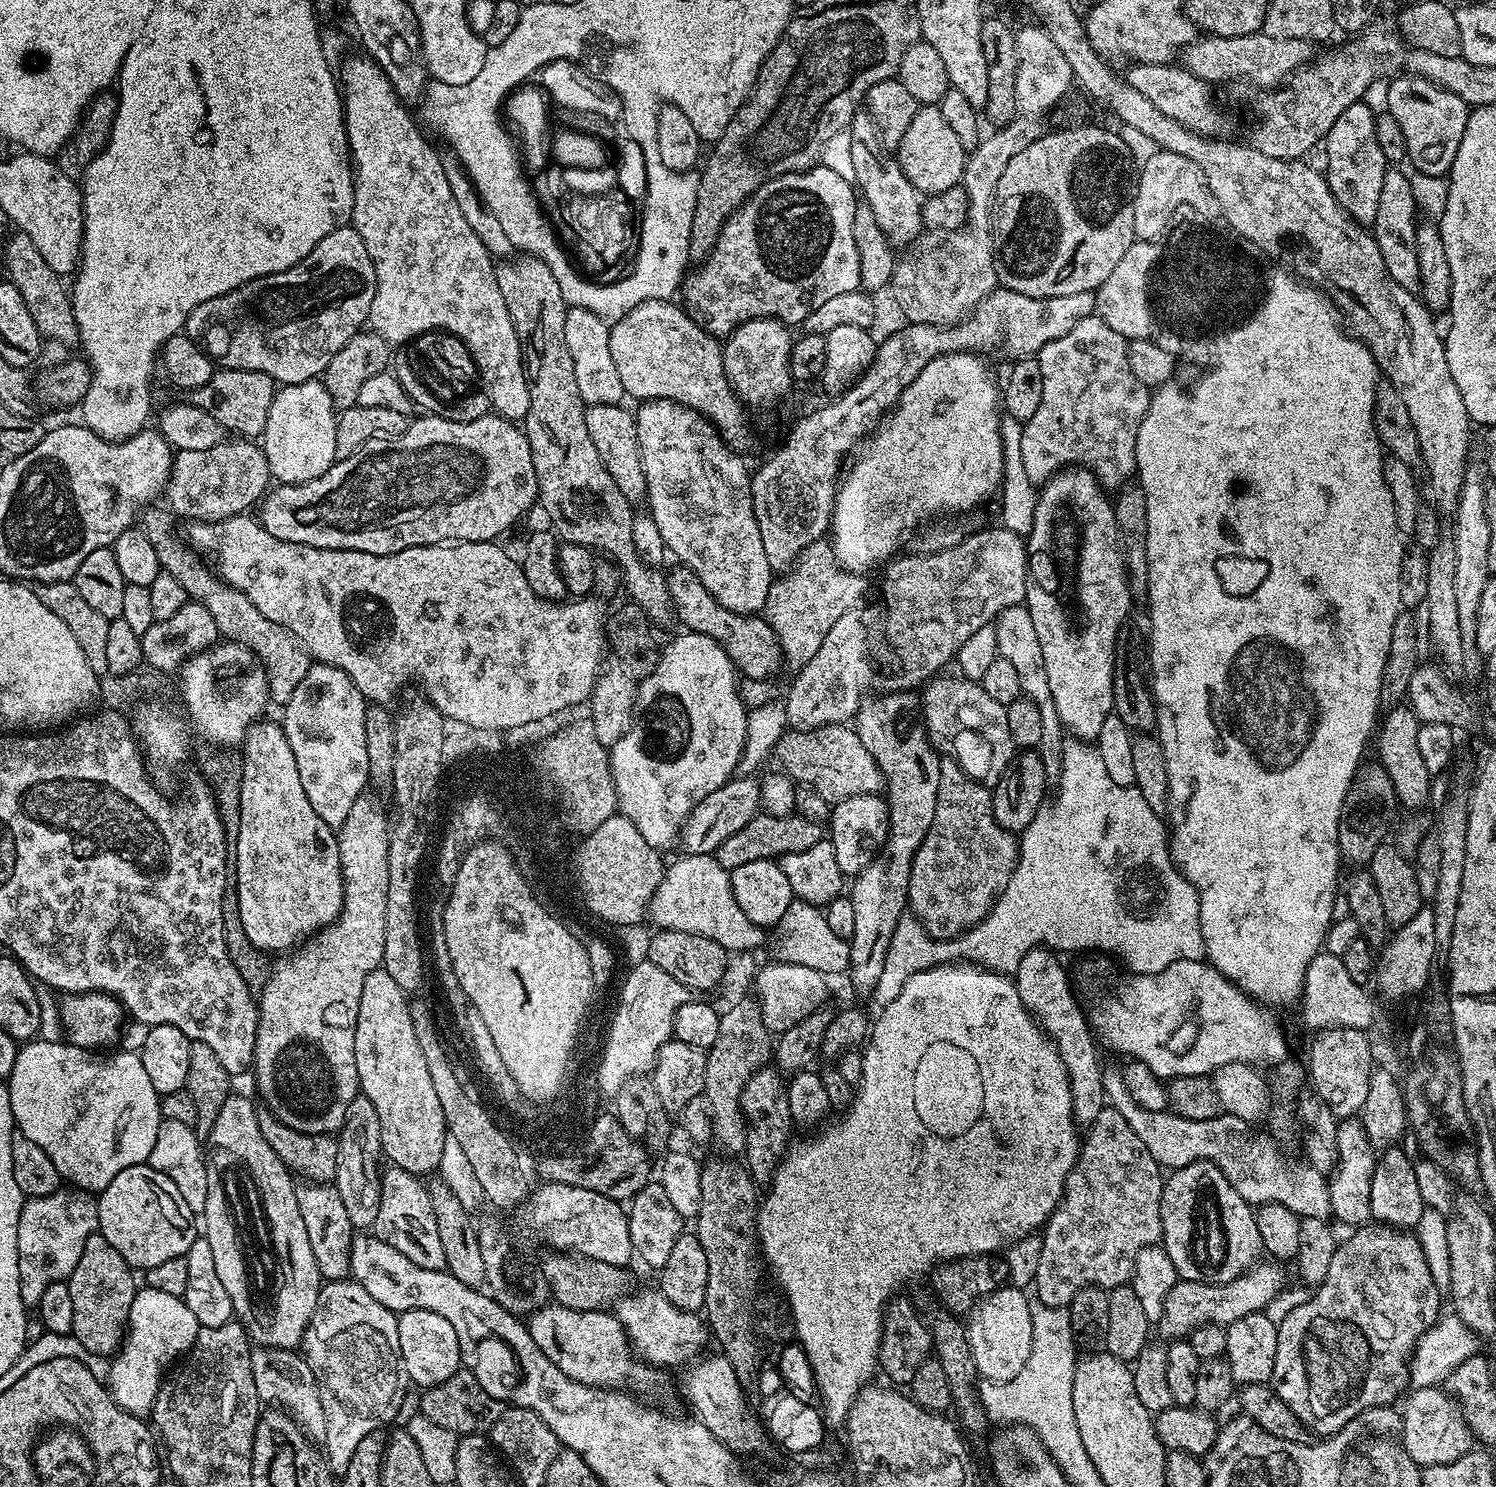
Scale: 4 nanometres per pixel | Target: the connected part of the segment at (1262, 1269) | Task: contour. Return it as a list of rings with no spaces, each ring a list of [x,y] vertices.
[[[1257,1262],[1250,1271],[1225,1284],[1177,1279],[1174,1290],[1166,1296],[1164,1317],[1158,1321],[1159,1327],[1164,1327],[1168,1338],[1184,1338],[1204,1324],[1227,1326],[1238,1318],[1246,1318],[1246,1314],[1265,1311],[1269,1307],[1267,1304],[1284,1288],[1284,1272],[1279,1263],[1264,1263]]]

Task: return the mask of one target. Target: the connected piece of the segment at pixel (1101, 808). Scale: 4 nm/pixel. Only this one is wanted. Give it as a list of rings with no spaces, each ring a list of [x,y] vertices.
[[[1075,738],[1065,739],[1062,746],[1062,766],[1060,767],[1058,787],[1060,789],[1056,792],[1056,805],[1053,806],[1052,812],[1048,812],[1049,810],[1039,812],[1034,818],[1034,822],[1030,822],[1030,826],[1026,826],[1019,837],[1020,859],[1016,862],[1016,868],[1008,880],[1008,885],[1004,887],[1004,891],[1000,893],[996,903],[988,911],[985,920],[980,921],[973,928],[969,928],[967,932],[961,932],[955,940],[935,940],[928,935],[927,930],[920,925],[920,921],[915,916],[905,914],[900,917],[898,926],[894,930],[894,938],[890,938],[890,950],[886,950],[886,966],[882,966],[882,978],[878,978],[878,986],[874,993],[877,1005],[883,1006],[894,1002],[894,998],[898,998],[902,986],[906,986],[909,978],[927,968],[937,968],[939,964],[967,962],[987,968],[990,972],[1015,974],[1022,958],[1026,958],[1028,951],[1041,946],[1056,950],[1061,944],[1068,952],[1074,951],[1075,948],[1105,948],[1108,952],[1118,952],[1128,963],[1127,971],[1137,976],[1161,972],[1166,970],[1166,966],[1179,960],[1205,959],[1204,939],[1200,925],[1200,895],[1197,894],[1196,887],[1181,874],[1176,863],[1172,861],[1169,829],[1162,817],[1154,814],[1154,810],[1150,810],[1150,802],[1146,802],[1146,798],[1142,798],[1139,788],[1135,786],[1127,788],[1115,784],[1110,779],[1110,774],[1106,774],[1106,765],[1102,763],[1102,754],[1098,754],[1095,743]]]

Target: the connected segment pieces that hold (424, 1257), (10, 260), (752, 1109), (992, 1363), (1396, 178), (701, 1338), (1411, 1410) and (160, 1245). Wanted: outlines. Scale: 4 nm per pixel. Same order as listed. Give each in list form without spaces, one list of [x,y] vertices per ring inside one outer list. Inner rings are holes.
[[[395,1166],[385,1167],[384,1173],[379,1173],[378,1183],[380,1185],[380,1205],[378,1206],[378,1218],[374,1218],[370,1232],[382,1242],[394,1246],[401,1254],[406,1254],[410,1262],[418,1266],[426,1266],[426,1270],[438,1270],[444,1268],[446,1254],[442,1254],[442,1241],[438,1239],[438,1222],[434,1214],[434,1206],[430,1206],[430,1194],[425,1181],[413,1172],[407,1172]]]
[[[16,230],[4,244],[4,262],[8,266],[7,279],[22,294],[22,302],[26,302],[26,310],[34,318],[41,337],[45,341],[53,340],[56,344],[80,344],[80,331],[72,313],[72,297],[66,284],[63,284],[61,273],[50,270],[42,254],[38,254],[38,246],[30,242],[26,233]]]
[[[775,1067],[759,1068],[746,1082],[740,1095],[740,1110],[744,1113],[746,1131],[744,1134],[743,1163],[757,1185],[764,1186],[771,1181],[776,1167],[783,1160],[793,1139],[794,1121],[790,1114],[788,1086],[785,1077]]]
[[[1013,1285],[1001,1286],[976,1303],[967,1315],[966,1338],[976,1373],[987,1383],[1004,1384],[1016,1378],[1030,1358],[1033,1348],[1033,1307],[1025,1295],[1027,1293],[1023,1289]]]
[[[1390,170],[1382,178],[1382,195],[1378,198],[1378,218],[1370,225],[1370,231],[1376,237],[1378,250],[1382,250],[1382,262],[1390,270],[1390,278],[1398,282],[1407,292],[1419,293],[1420,275],[1418,274],[1418,254],[1414,250],[1414,234],[1418,223],[1418,209],[1407,175],[1400,170]]]
[[[658,1290],[634,1292],[625,1295],[615,1305],[614,1315],[624,1328],[639,1359],[652,1366],[665,1366],[664,1364],[676,1364],[679,1360],[691,1361],[704,1352],[704,1343],[710,1340],[710,1329],[697,1313],[678,1310],[678,1306],[666,1302]]]
[[[1439,1387],[1418,1388],[1409,1391],[1407,1396],[1408,1401],[1405,1402],[1404,1408],[1402,1407],[1404,1421],[1400,1437],[1404,1439],[1406,1454],[1410,1454],[1414,1463],[1427,1466],[1458,1462],[1458,1458],[1473,1451],[1472,1431],[1468,1429],[1460,1407],[1447,1391],[1441,1390]]]
[[[149,1164],[126,1166],[110,1186],[98,1193],[96,1205],[98,1235],[106,1238],[133,1270],[147,1270],[170,1258],[185,1256],[198,1239],[198,1224],[192,1221],[194,1213],[178,1194],[178,1186]]]

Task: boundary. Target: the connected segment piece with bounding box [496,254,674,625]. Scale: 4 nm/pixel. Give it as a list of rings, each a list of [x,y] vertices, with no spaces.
[[[523,254],[517,255],[511,262],[497,263],[496,281],[498,290],[502,290],[502,302],[506,302],[506,310],[510,310],[510,322],[514,322],[528,373],[530,410],[524,415],[522,427],[530,442],[530,454],[534,458],[539,507],[544,507],[545,514],[552,519],[551,527],[561,541],[586,546],[601,557],[609,556],[617,564],[615,567],[618,569],[622,588],[628,591],[627,599],[637,604],[649,620],[657,625],[664,624],[674,616],[668,578],[663,571],[660,573],[659,567],[638,558],[638,550],[634,550],[632,529],[633,505],[628,503],[622,490],[618,490],[614,478],[610,478],[610,470],[602,466],[602,458],[598,458],[598,449],[586,430],[586,405],[582,394],[578,394],[578,381],[574,378],[574,358],[570,358],[570,349],[566,346],[566,314],[569,305],[562,298],[562,290],[558,290],[558,281],[554,279],[554,274],[550,274],[546,262]]]

